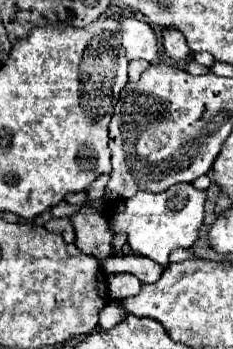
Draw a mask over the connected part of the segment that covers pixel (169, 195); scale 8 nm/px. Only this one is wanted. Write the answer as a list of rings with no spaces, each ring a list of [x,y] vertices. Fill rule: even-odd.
[[[178,184],[162,193],[138,192],[126,206],[128,244],[136,254],[148,256],[166,266],[168,256],[176,248],[190,248],[202,228],[206,192],[194,190],[192,184]]]

